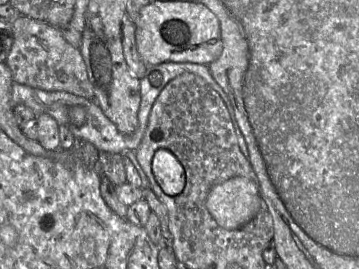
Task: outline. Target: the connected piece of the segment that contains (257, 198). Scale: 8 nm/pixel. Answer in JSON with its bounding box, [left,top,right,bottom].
[206,176,264,230]

